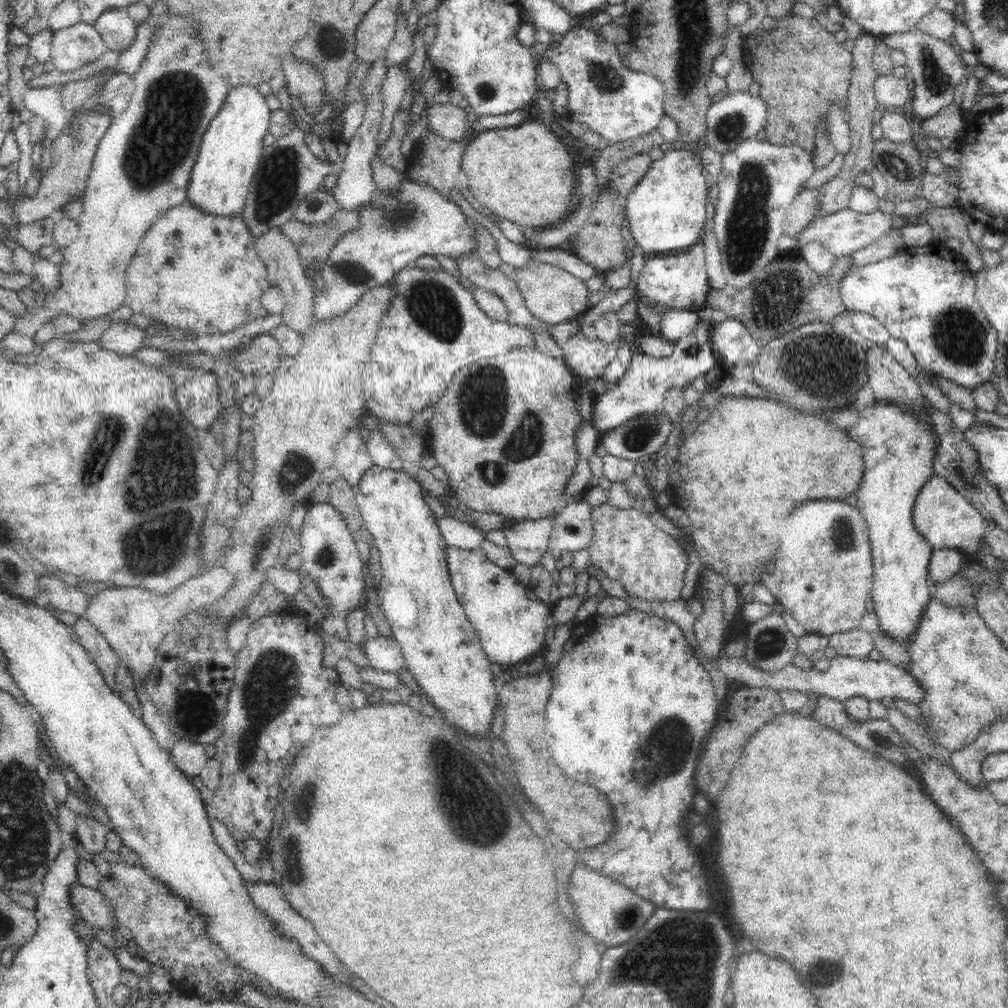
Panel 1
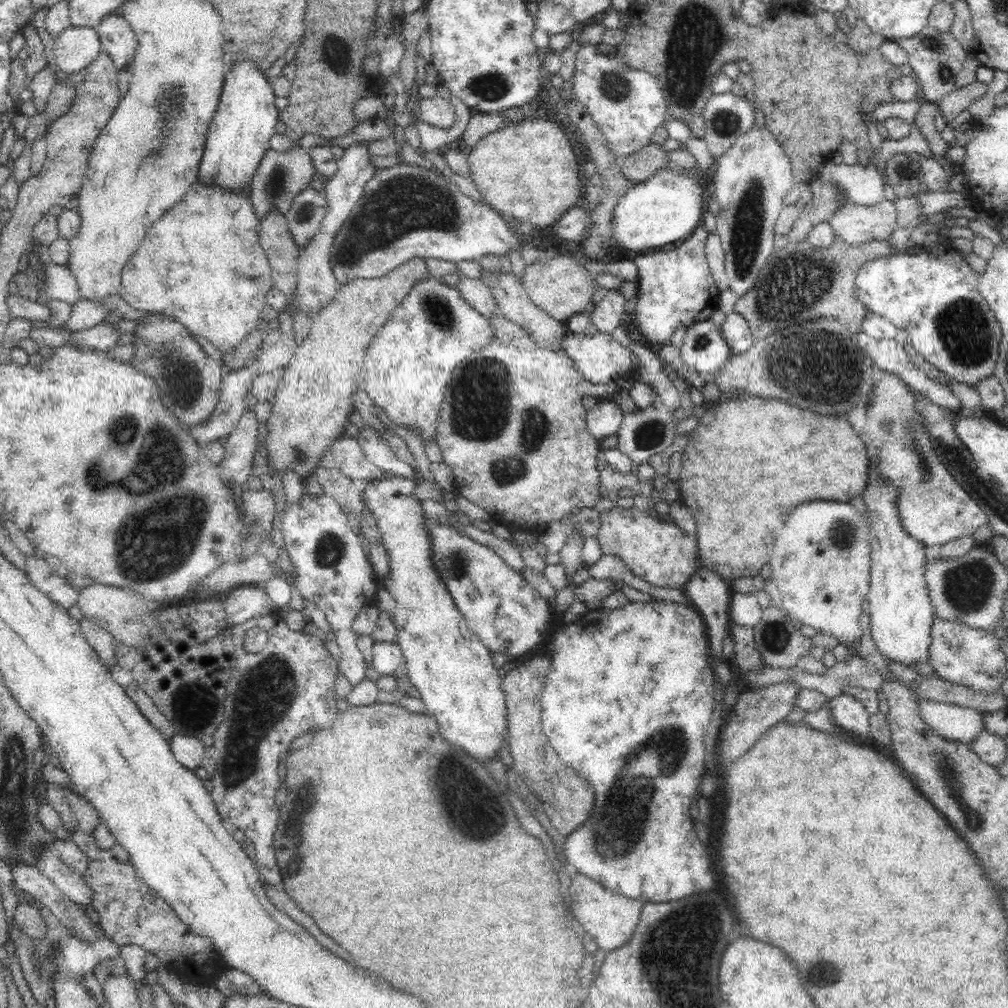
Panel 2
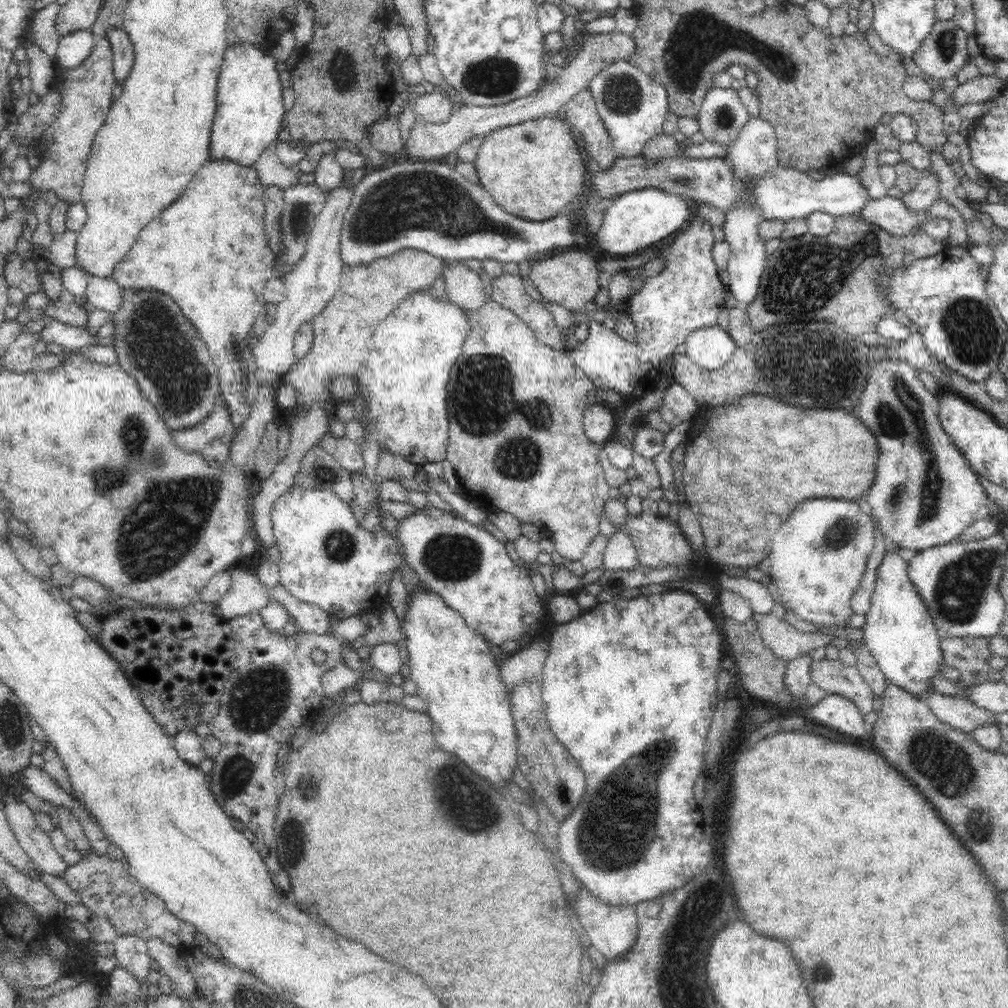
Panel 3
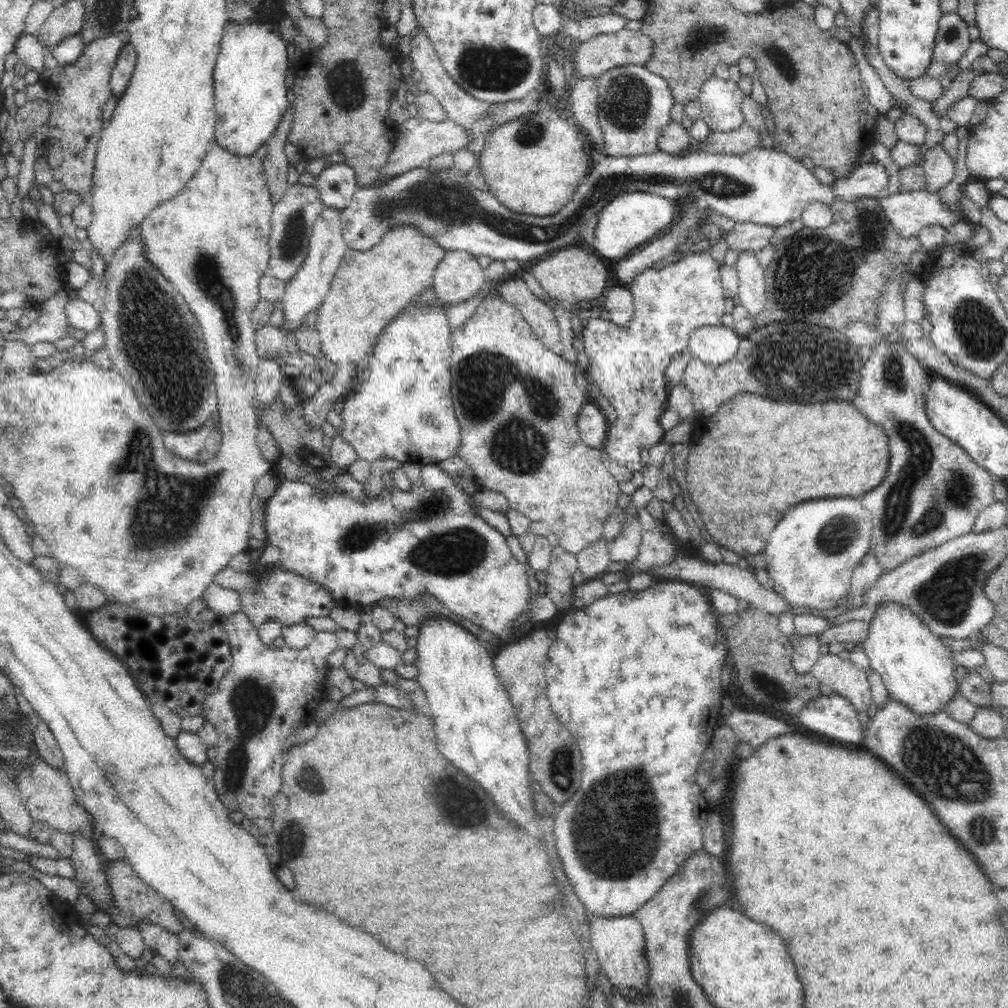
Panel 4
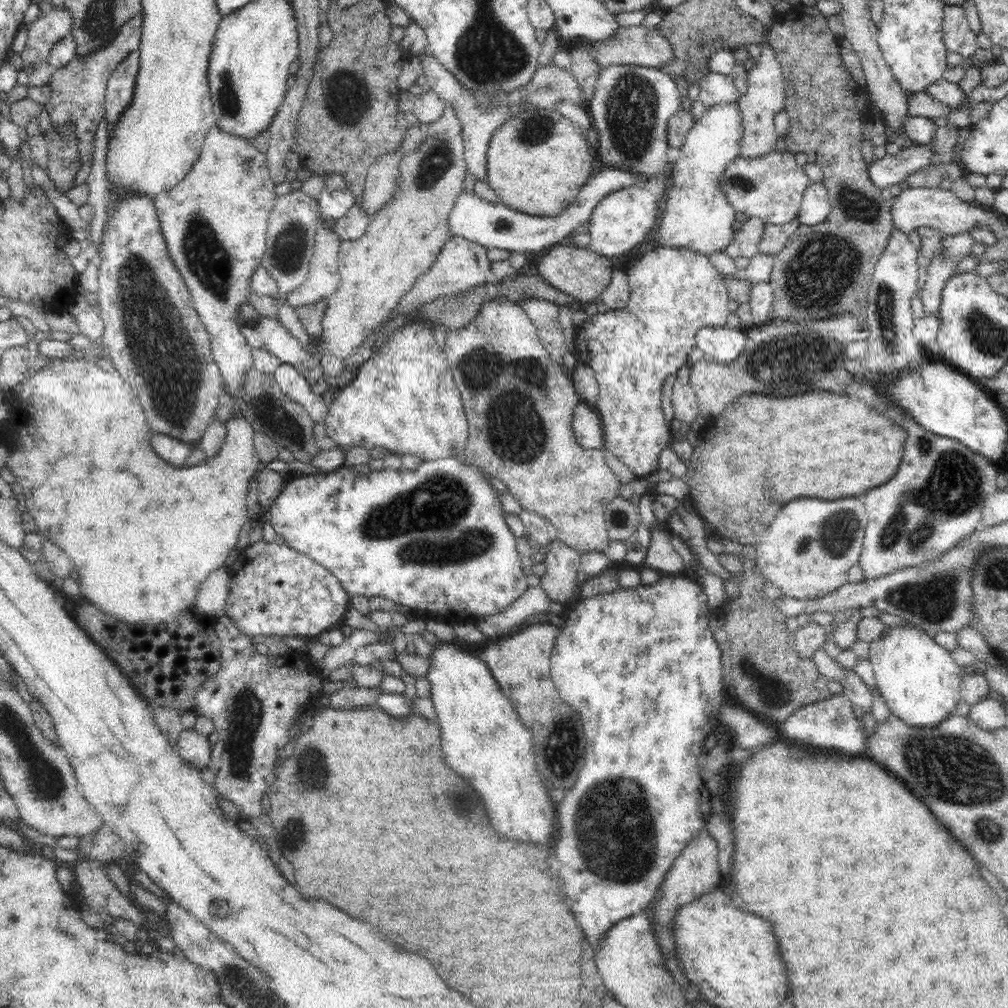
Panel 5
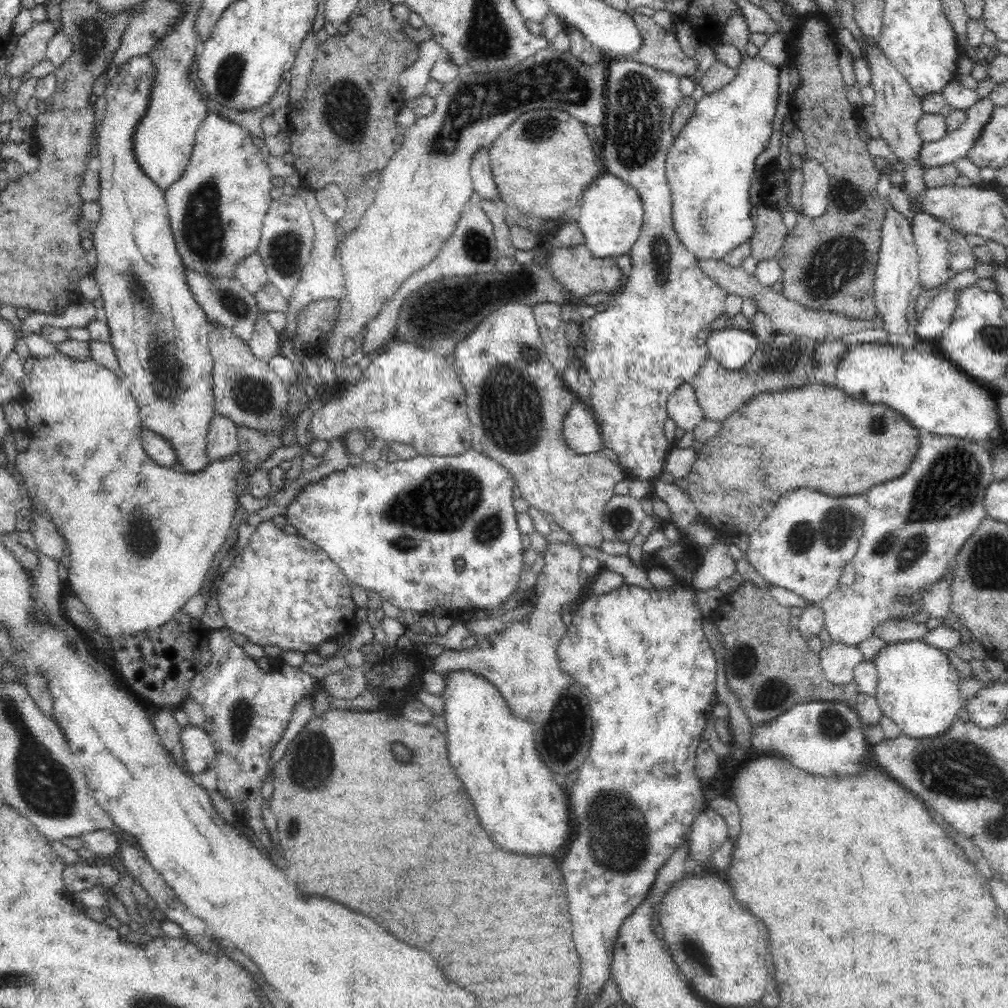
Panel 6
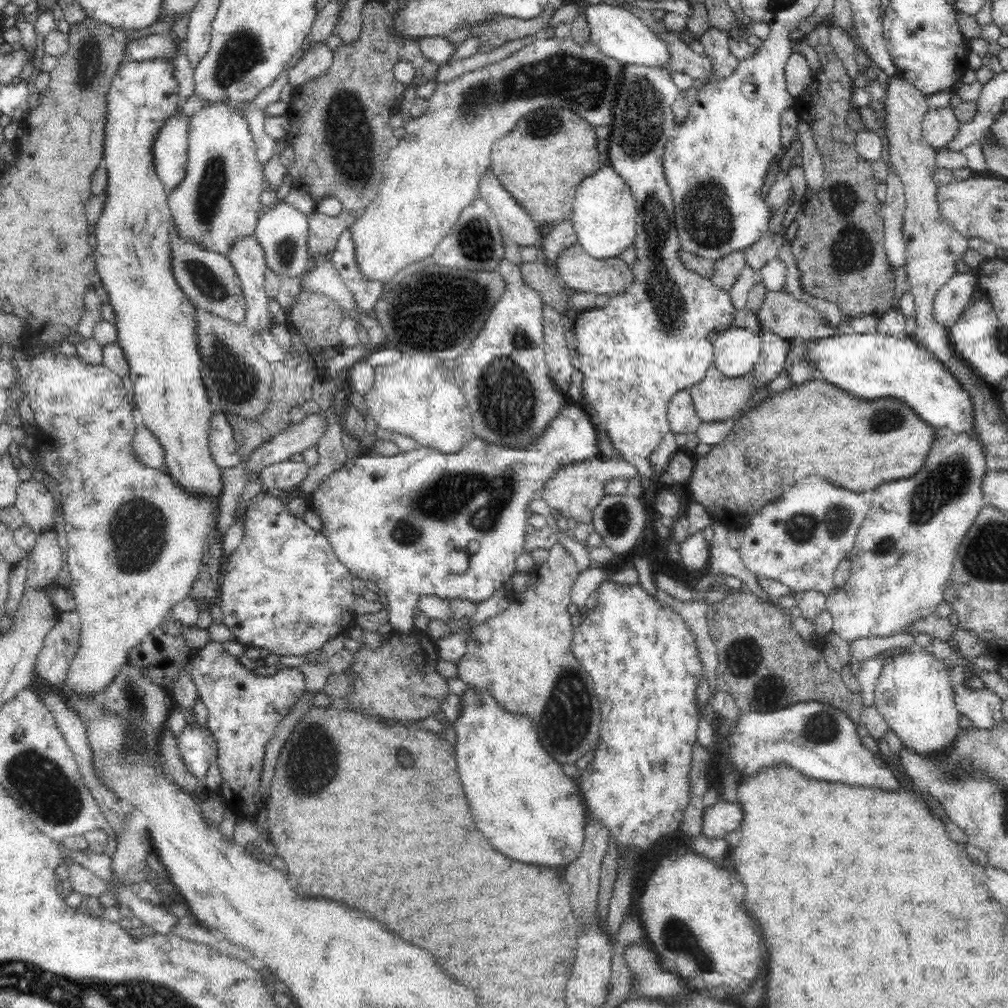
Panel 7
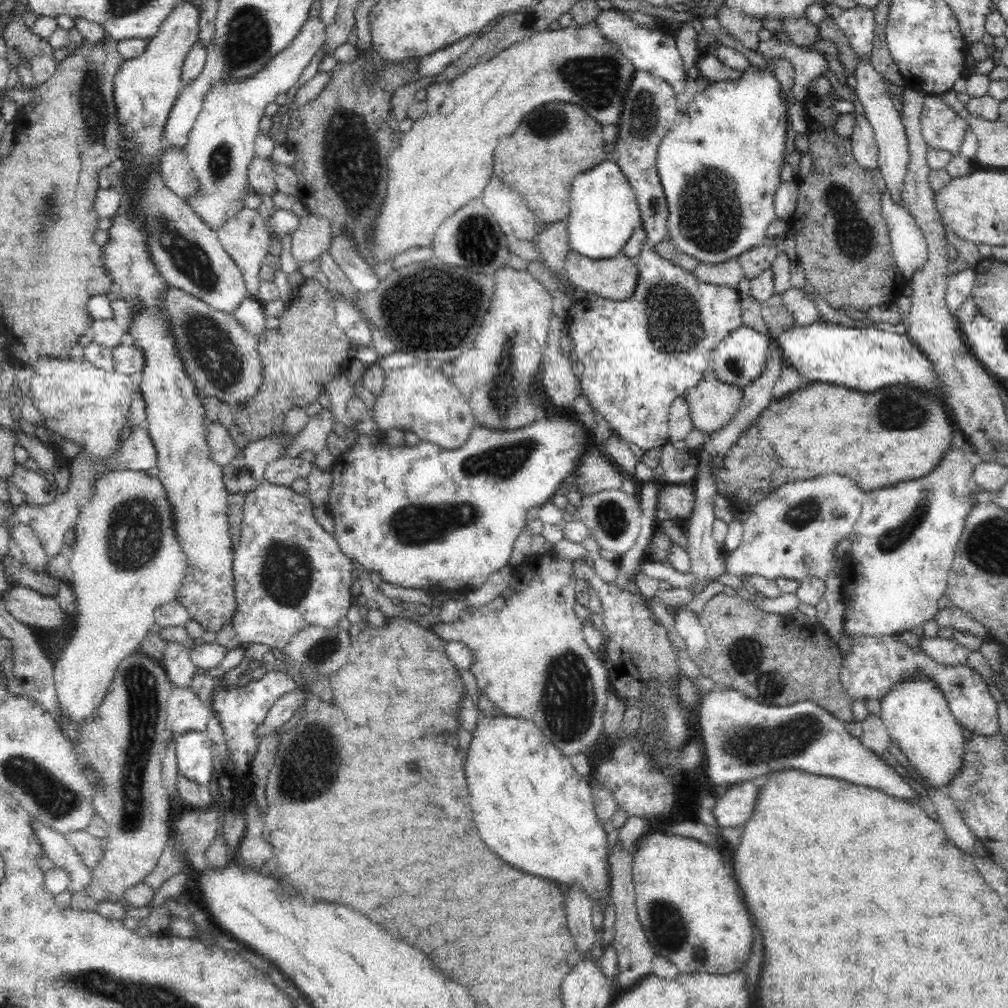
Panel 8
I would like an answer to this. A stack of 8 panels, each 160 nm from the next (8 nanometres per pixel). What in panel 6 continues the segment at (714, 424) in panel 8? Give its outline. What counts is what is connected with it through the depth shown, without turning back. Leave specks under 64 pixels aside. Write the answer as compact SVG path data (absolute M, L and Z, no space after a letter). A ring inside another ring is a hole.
M777 333L767 340L757 339L758 344L750 354L748 362L734 370L726 369L720 362L708 356L690 383L695 390L698 404L706 419L721 423L730 413L755 395L764 392L774 393L790 388L800 388L820 377L820 363L816 363L815 350L819 339L800 334ZM790 370L790 372L786 372ZM816 376L816 378L810 378Z

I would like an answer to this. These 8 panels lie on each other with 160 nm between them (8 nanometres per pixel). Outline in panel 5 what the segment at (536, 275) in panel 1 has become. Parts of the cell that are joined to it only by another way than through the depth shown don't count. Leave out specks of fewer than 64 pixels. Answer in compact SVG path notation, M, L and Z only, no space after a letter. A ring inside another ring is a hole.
M569 243L558 244L548 249L546 256L538 262L537 274L560 292L566 293L580 302L596 300L608 284L614 266L608 257L599 256L587 247L576 247Z

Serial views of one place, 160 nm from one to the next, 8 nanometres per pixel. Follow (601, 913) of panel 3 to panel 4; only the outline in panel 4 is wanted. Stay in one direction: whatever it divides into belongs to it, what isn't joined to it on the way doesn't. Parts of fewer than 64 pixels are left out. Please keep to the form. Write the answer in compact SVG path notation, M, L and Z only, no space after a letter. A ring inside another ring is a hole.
M587 912L589 921L589 941L597 953L601 968L610 983L626 998L634 998L647 984L648 963L645 956L645 937L640 922L634 914L628 916L596 916Z

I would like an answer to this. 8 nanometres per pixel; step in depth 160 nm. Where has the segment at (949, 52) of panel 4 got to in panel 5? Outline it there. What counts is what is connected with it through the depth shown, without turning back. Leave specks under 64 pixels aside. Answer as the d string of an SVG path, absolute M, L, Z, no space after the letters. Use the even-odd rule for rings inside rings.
M946 6L942 20L942 41L947 52L970 59L979 54L977 35L970 29L961 6Z

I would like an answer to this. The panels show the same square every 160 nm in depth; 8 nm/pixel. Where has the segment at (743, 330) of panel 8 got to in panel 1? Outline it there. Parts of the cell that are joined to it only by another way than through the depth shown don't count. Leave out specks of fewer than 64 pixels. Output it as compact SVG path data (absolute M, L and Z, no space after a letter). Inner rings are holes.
M704 323L686 336L673 342L670 356L653 357L634 351L630 364L623 376L614 383L609 383L601 394L595 395L592 404L591 423L598 432L612 430L631 418L646 415L659 415L665 412L665 392L673 386L684 386L703 376L716 366L716 353L710 346L709 330L713 324Z

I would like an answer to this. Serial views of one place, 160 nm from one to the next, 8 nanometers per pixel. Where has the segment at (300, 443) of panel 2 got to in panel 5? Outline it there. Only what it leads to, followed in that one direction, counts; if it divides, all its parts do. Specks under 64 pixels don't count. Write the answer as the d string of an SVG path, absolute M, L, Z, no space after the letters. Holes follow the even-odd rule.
M445 104L440 120L430 123L423 130L421 145L411 153L406 153L400 161L401 180L391 199L375 215L366 232L355 241L341 241L338 253L338 288L326 298L320 339L326 344L330 354L345 360L354 354L364 340L378 332L386 317L401 303L411 291L414 283L434 265L442 247L448 242L448 214L464 185L467 170L462 142L462 125L450 104Z

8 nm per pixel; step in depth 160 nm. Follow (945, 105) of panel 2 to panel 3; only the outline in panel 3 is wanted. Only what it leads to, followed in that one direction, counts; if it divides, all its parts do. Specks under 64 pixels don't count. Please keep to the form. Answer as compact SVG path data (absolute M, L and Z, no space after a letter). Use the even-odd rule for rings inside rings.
M979 75L955 87L949 100L952 100L953 109L966 104L989 102L1002 95L1006 87L1006 84L990 75Z

